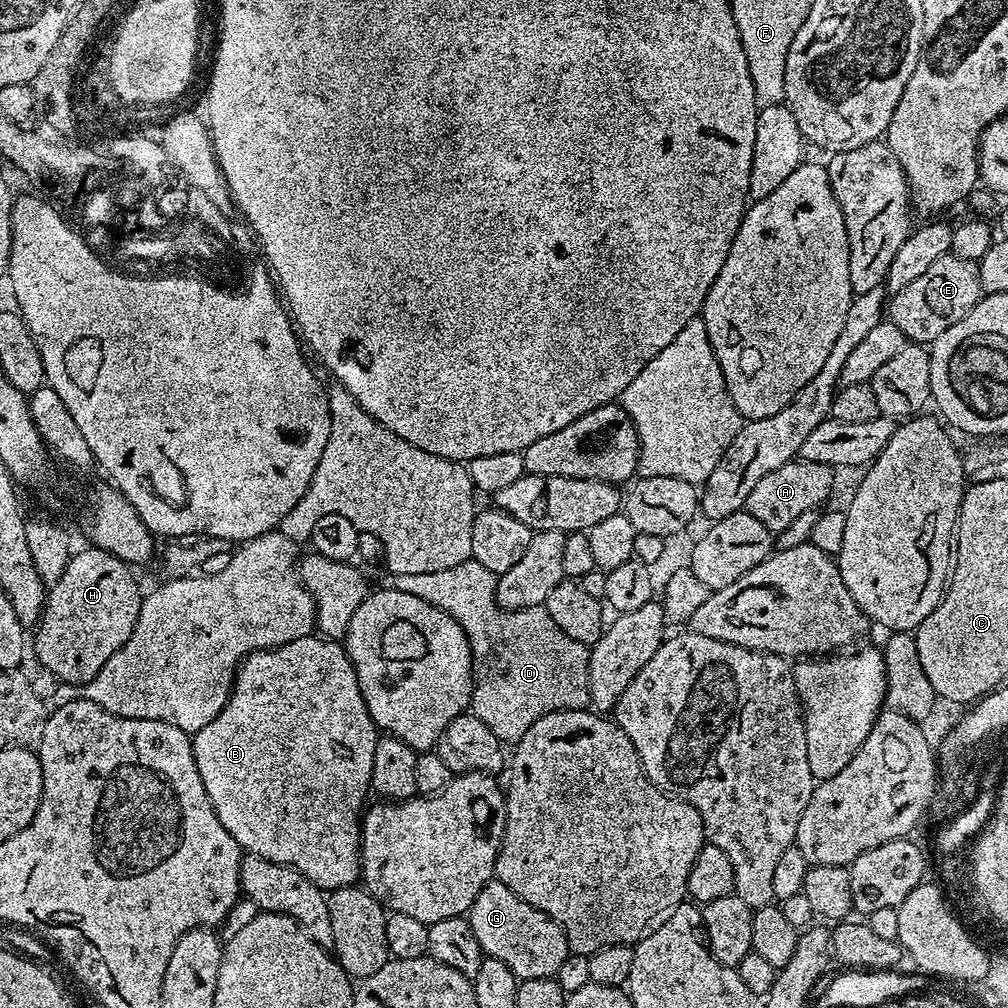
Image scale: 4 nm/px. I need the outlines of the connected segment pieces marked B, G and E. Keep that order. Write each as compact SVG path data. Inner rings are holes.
M313 634L294 642L286 642L277 648L262 648L245 656L236 669L236 678L232 682L232 692L226 706L218 714L218 718L214 718L214 722L202 726L202 730L192 736L192 753L198 766L198 774L206 786L206 794L215 806L222 826L226 826L226 830L239 842L245 853L298 870L311 884L318 885L322 890L331 890L351 888L361 879L358 813L361 811L360 803L363 802L364 795L369 795L370 792L377 739L378 729L366 710L366 702L360 697L356 671L344 652L343 643L336 638Z
M490 882L476 895L476 901L466 913L468 925L472 928L472 937L478 942L485 957L502 962L516 975L517 981L546 980L555 977L556 971L566 962L570 955L568 940L564 932L547 914L539 912L534 906L522 902L504 884Z
M951 254L944 255L926 269L910 286L891 293L886 304L887 323L902 330L905 341L931 345L954 322L958 322L982 298L976 264Z

